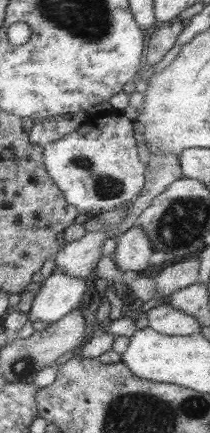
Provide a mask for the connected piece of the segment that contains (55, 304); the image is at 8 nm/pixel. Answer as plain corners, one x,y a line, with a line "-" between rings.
55,267
52,274
41,282
41,290
27,312
28,319
47,323
61,320
79,306
89,283
89,278
75,278

